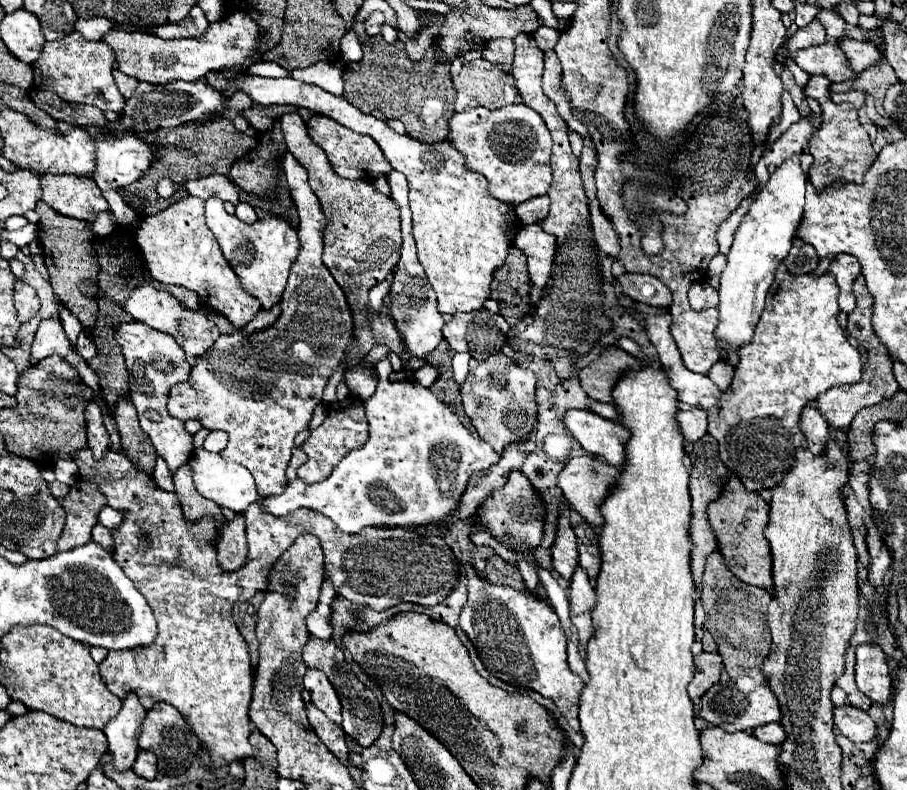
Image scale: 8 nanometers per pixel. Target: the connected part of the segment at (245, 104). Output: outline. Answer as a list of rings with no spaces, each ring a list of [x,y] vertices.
[[[235,92],[235,96],[229,98],[229,100],[223,104],[223,108],[225,108],[225,110],[243,112],[243,110],[247,110],[251,104],[253,104],[253,100],[249,100],[249,94],[245,94],[245,92]]]

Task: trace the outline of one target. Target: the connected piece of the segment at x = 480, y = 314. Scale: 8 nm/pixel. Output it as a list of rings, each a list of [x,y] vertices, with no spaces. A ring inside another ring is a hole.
[[[489,310],[457,312],[441,332],[453,352],[469,352],[475,360],[487,360],[507,342],[509,324]]]

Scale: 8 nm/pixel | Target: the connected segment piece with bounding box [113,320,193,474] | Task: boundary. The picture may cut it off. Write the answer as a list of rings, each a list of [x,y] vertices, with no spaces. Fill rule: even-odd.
[[[137,320],[119,324],[113,336],[121,346],[127,372],[131,374],[129,398],[137,410],[139,426],[151,438],[157,456],[167,462],[169,472],[175,474],[177,468],[185,466],[189,462],[189,456],[193,454],[193,436],[183,428],[183,422],[173,420],[173,416],[169,416],[165,408],[169,388],[173,388],[173,384],[185,382],[189,376],[189,362],[185,360],[185,352],[181,352],[181,346],[175,344],[175,340],[169,334],[157,332]]]

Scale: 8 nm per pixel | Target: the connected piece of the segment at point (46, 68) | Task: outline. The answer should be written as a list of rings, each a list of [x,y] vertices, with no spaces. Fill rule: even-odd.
[[[73,32],[65,36],[65,40],[45,42],[41,56],[33,64],[33,72],[35,72],[33,88],[53,92],[67,102],[81,102],[91,106],[117,106],[117,110],[121,112],[125,100],[117,92],[117,86],[111,76],[113,62],[115,62],[115,54],[107,42],[103,40],[89,42],[81,36],[81,32]]]

